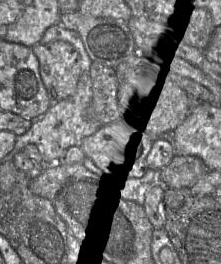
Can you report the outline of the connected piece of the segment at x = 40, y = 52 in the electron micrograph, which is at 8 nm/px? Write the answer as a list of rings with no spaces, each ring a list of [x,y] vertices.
[[[65,41],[37,43],[32,51],[39,62],[41,80],[51,103],[72,96],[81,74],[81,60],[77,50]]]

